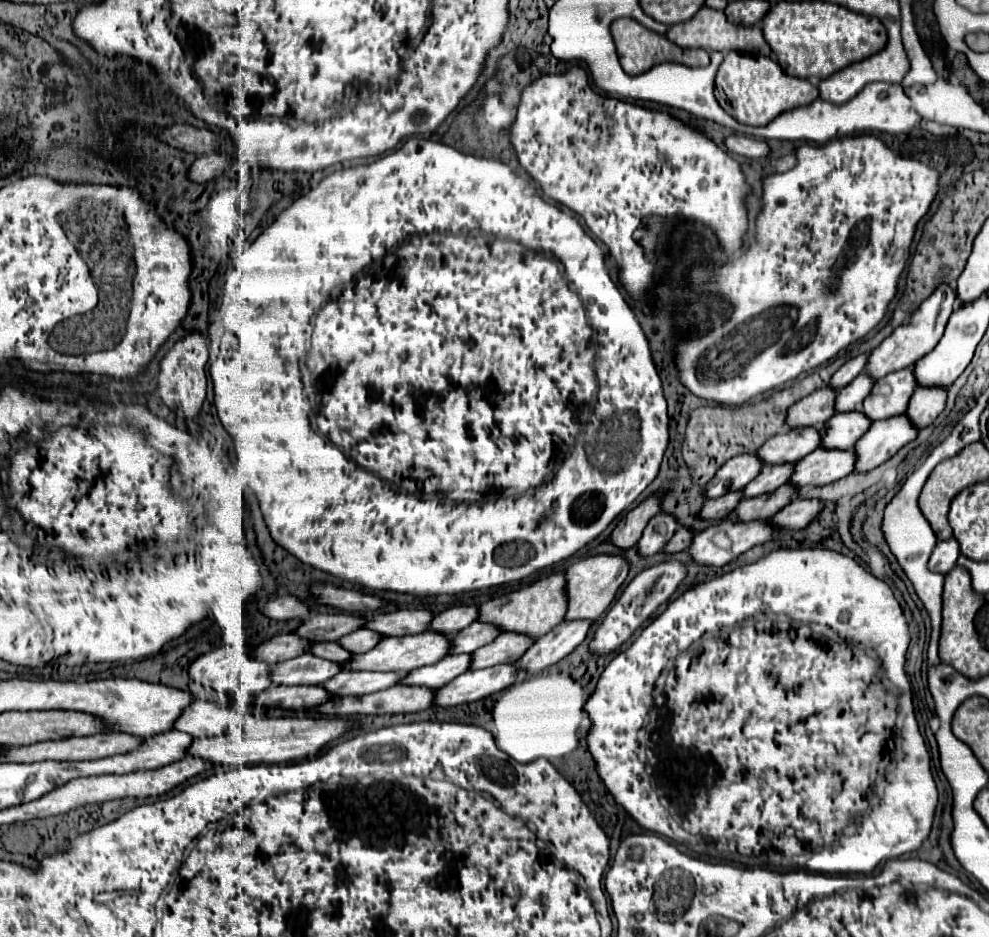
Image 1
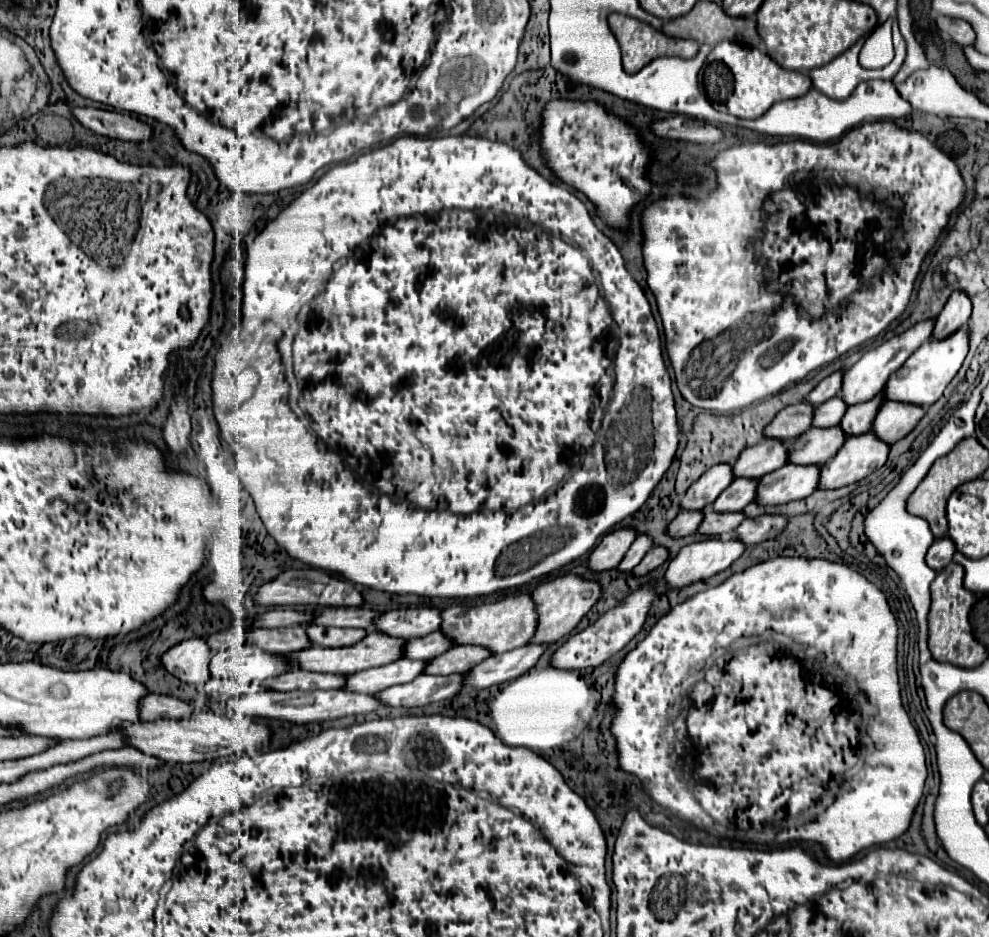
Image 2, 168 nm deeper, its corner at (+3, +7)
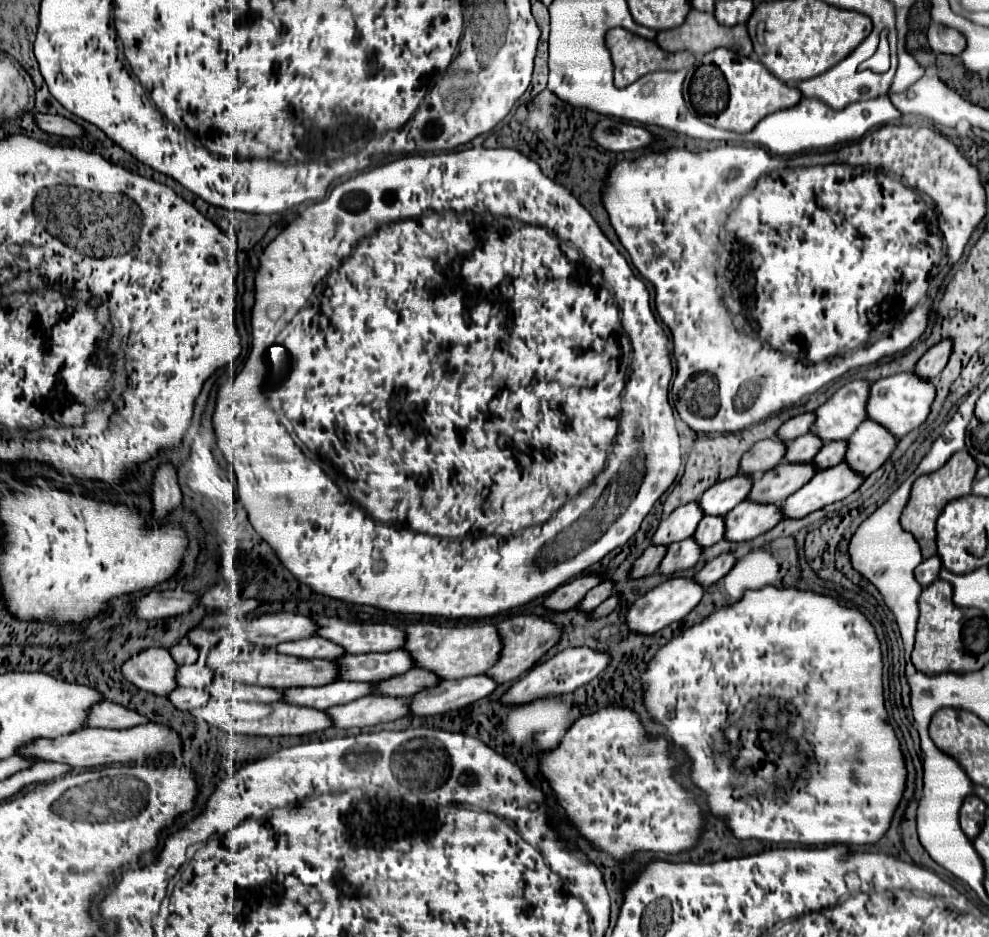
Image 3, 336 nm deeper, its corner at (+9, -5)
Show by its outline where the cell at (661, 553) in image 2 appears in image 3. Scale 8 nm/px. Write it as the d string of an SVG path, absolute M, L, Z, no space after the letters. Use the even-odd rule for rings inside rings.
M612 594L608 600L604 600L604 602L592 612L592 618L600 618L600 616L610 614L618 604L620 604L620 594Z

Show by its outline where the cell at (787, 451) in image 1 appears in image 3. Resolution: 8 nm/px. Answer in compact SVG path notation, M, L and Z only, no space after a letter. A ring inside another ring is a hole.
M736 474L726 480L716 482L700 498L704 514L728 514L732 506L740 504L752 490L752 478L748 474Z

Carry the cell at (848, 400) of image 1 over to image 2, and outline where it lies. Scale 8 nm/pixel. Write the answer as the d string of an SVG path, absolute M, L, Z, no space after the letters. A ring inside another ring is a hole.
M838 396L830 398L828 402L814 408L814 426L818 426L818 428L838 426L844 412L846 412L846 404Z

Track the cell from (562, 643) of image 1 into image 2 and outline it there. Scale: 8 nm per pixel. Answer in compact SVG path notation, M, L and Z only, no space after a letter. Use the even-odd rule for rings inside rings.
M526 644L518 650L510 650L506 654L496 654L486 660L482 660L478 666L470 668L462 676L462 688L490 688L494 684L510 682L522 674L526 674L542 656L546 646L534 646Z

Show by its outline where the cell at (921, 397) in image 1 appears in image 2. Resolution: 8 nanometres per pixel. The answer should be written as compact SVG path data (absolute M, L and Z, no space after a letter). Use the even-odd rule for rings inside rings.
M882 402L878 408L878 414L872 422L874 434L882 438L888 446L894 442L902 440L924 416L924 408L920 406L910 406L910 404L900 404L900 402Z

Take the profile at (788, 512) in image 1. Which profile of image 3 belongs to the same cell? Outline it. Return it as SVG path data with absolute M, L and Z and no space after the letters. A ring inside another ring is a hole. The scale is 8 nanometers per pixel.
M722 552L722 554L718 554L714 560L706 562L704 568L702 568L698 574L694 574L694 578L696 578L702 586L710 586L710 584L718 582L720 578L724 578L724 576L732 570L732 566L736 564L736 560L738 560L738 558L736 558L734 552Z

